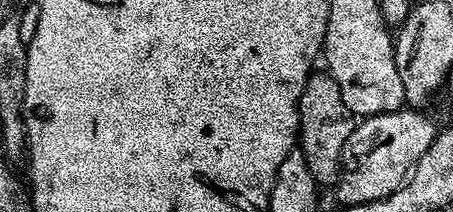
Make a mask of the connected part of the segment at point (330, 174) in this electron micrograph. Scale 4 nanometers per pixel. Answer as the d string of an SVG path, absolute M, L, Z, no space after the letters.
M327 72L313 73L304 85L300 97L300 129L298 131L298 149L306 156L306 168L314 176L317 187L335 187L340 181L340 157L346 140L354 125L354 115L342 104L342 92L338 84Z

